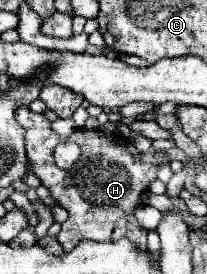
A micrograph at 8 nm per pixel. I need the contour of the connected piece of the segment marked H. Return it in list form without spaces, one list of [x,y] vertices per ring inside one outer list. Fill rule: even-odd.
[[[27,107],[19,109],[17,121],[27,127],[25,149],[31,161],[31,171],[41,179],[41,183],[51,189],[51,195],[61,207],[69,211],[69,219],[61,225],[56,238],[65,251],[71,251],[82,240],[106,242],[111,240],[114,230],[113,219],[129,215],[137,205],[141,205],[141,195],[157,179],[157,169],[169,163],[163,151],[149,149],[139,153],[135,145],[117,135],[99,133],[99,129],[75,129],[71,141],[79,143],[83,149],[81,159],[73,169],[59,169],[53,161],[53,149],[59,143],[59,135],[51,129],[51,121],[43,113],[35,113]]]

